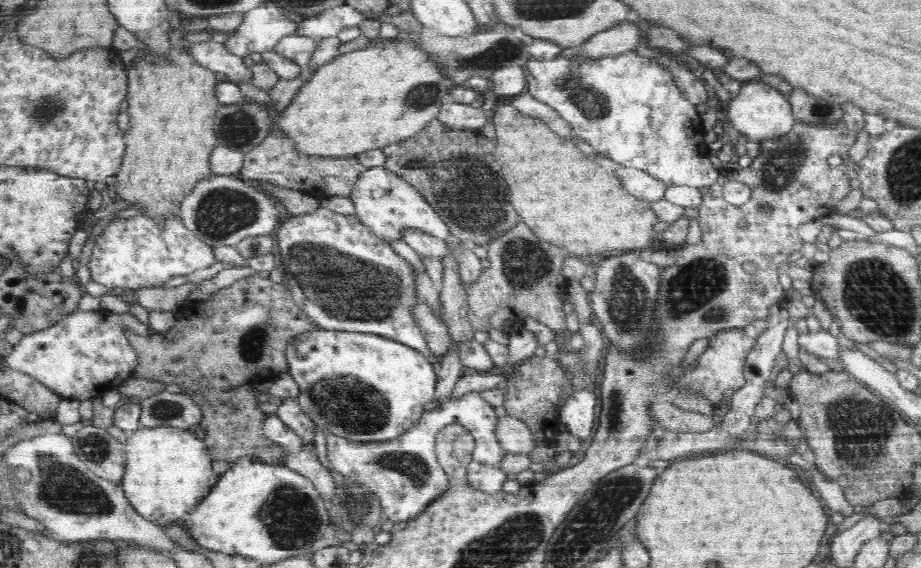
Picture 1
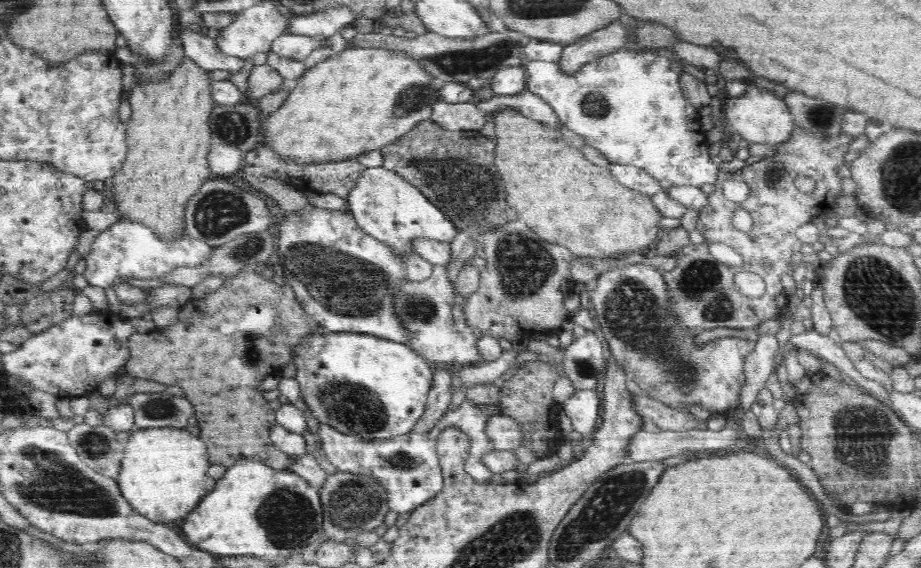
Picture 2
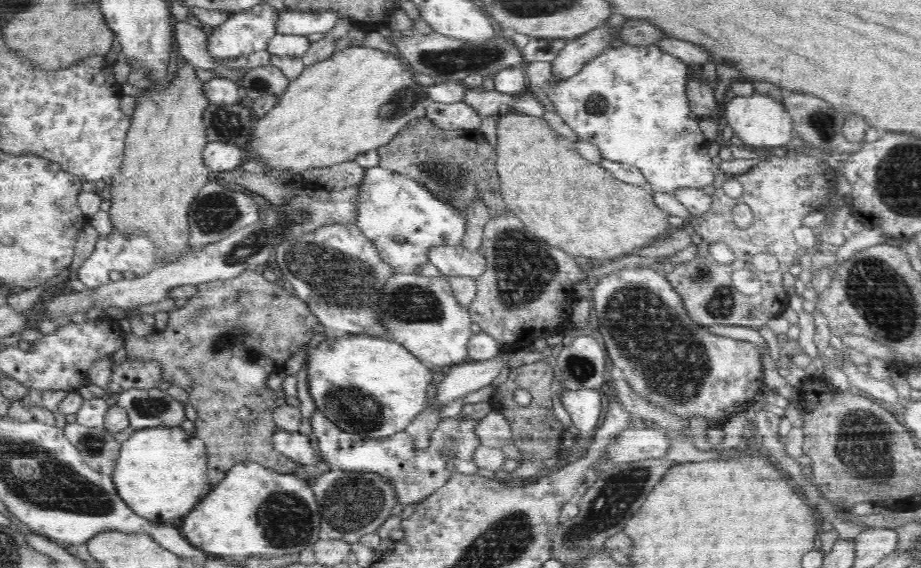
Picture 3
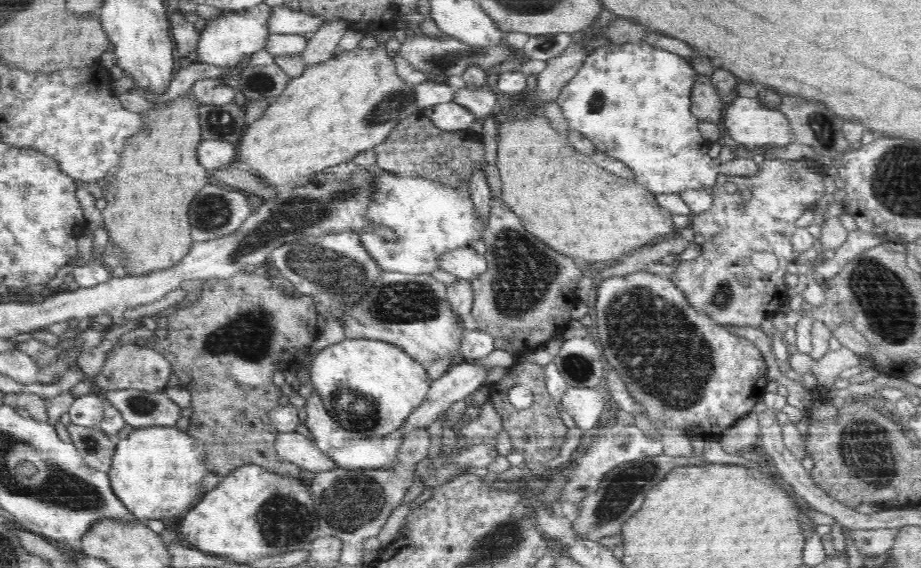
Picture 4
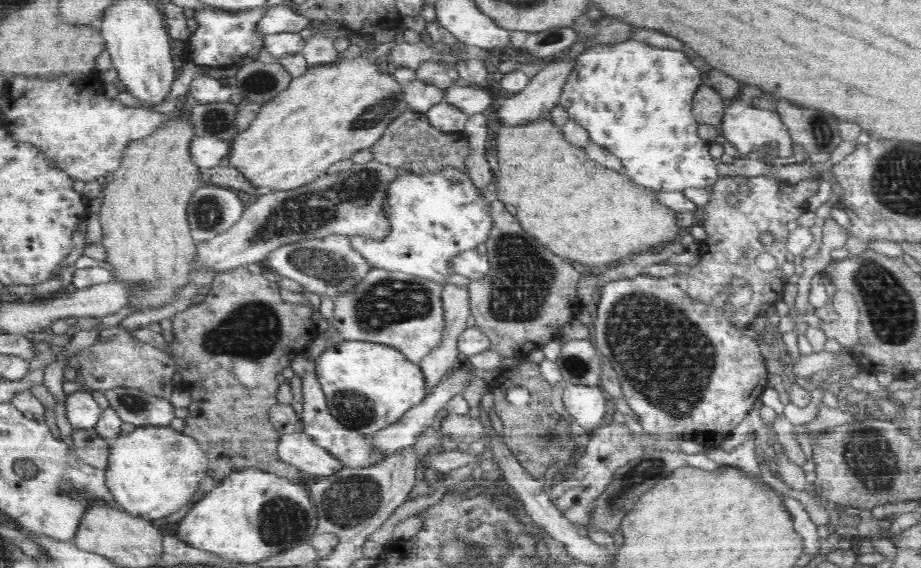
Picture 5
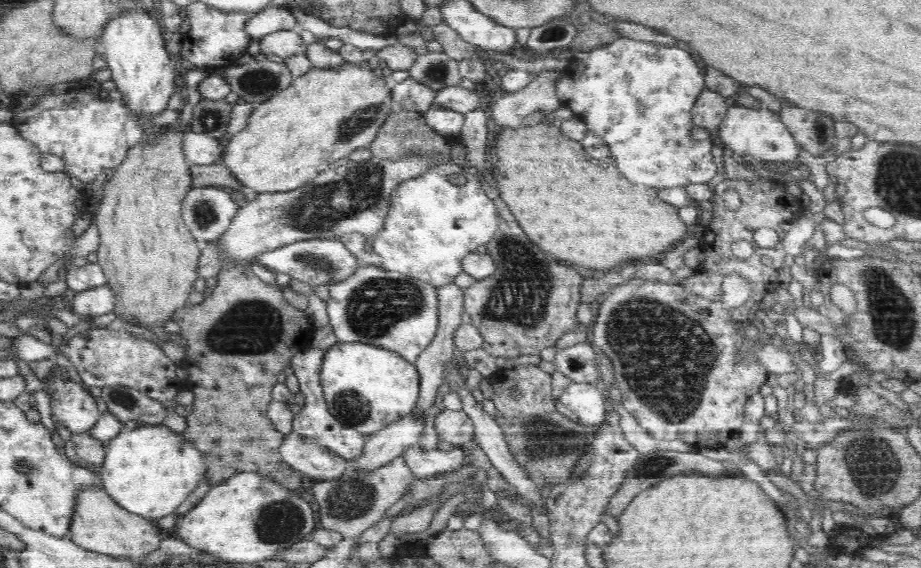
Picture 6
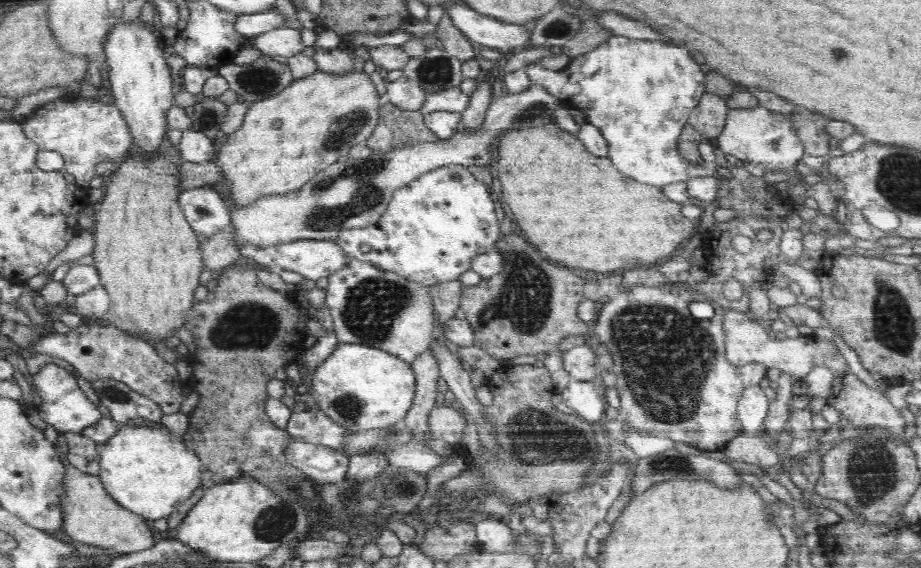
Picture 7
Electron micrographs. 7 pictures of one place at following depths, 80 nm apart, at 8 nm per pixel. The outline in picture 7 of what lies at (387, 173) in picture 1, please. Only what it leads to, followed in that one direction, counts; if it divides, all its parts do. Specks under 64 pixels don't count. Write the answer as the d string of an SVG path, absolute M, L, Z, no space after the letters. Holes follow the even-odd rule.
M458 164L426 172L410 185L395 191L386 207L377 224L340 232L336 243L346 254L360 262L375 264L386 272L396 273L425 287L458 279L469 269L471 258L478 255L478 248L492 248L501 236L496 208L488 198L486 185L476 182L470 170Z

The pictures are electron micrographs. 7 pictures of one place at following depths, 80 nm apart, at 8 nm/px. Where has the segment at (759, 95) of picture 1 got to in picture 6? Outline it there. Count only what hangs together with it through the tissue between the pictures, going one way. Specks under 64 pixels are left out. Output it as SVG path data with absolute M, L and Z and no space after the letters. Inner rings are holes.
M738 105L728 107L717 132L723 142L723 148L728 147L735 154L756 163L791 162L797 160L802 150L802 146L796 142L787 126L781 121L779 113L764 106L760 109Z

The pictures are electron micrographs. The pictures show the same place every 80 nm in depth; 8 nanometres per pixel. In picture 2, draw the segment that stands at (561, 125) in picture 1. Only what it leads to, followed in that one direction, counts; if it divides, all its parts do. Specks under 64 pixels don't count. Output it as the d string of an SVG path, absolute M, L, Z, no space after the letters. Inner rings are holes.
M524 90L514 95L492 96L488 100L474 104L482 110L484 114L494 114L498 110L511 108L520 111L530 119L547 124L554 130L560 130L560 119L556 111L540 96Z

